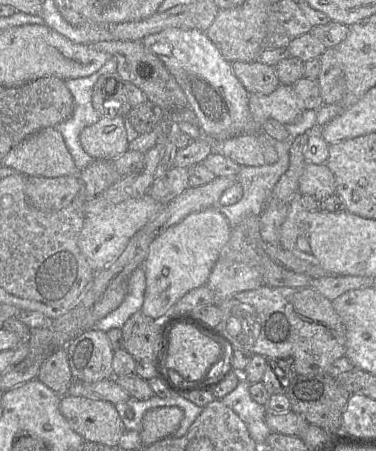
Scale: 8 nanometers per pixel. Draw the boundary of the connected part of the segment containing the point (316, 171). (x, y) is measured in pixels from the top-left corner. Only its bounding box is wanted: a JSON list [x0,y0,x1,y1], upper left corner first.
[298,163,335,201]

